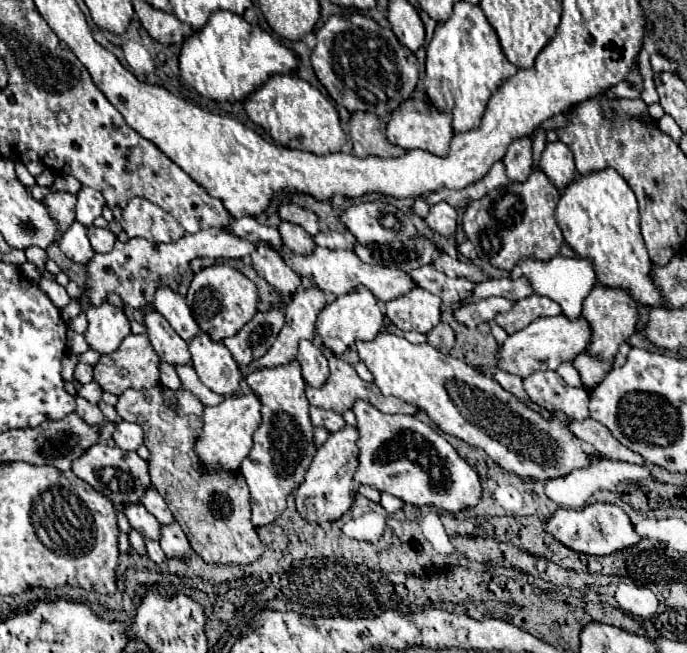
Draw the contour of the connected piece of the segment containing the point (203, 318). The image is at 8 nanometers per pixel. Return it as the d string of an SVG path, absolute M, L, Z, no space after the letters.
M213 264L197 272L191 280L187 292L187 304L201 330L211 332L213 340L223 340L235 336L257 312L257 286L243 276L237 268L227 264Z

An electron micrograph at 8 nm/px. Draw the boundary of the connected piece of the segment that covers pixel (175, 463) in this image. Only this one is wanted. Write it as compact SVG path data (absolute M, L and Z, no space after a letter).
M161 384L153 388L143 390L127 390L119 396L117 402L117 414L119 416L135 416L135 422L145 432L145 446L151 452L149 462L149 476L153 488L165 498L169 510L173 512L175 520L187 534L187 540L191 548L207 562L207 564L251 564L259 560L263 554L261 542L257 538L257 530L251 524L251 502L249 502L249 486L245 482L245 476L235 470L207 470L195 448L195 442L203 434L203 404L199 398L195 398L189 390L169 390Z

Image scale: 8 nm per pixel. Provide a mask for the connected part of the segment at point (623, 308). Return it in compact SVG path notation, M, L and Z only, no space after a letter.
M599 284L583 302L583 318L589 322L593 332L593 340L587 352L601 360L613 360L613 356L619 352L619 346L637 330L637 300L623 288L609 288Z

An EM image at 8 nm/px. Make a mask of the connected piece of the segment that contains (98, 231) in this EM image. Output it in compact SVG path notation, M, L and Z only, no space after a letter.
M89 226L89 240L95 252L111 252L117 236L109 228L93 228Z

